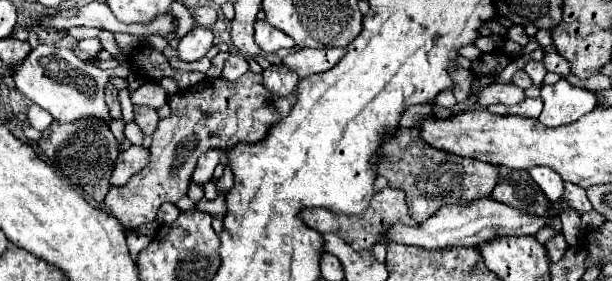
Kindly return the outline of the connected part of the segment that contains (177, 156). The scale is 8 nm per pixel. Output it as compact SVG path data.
M246 72L234 82L224 78L204 78L204 82L178 90L170 98L172 114L158 122L152 134L150 162L138 174L134 174L126 186L110 188L106 194L106 210L124 226L124 230L138 228L156 220L158 208L164 202L178 202L190 186L192 172L198 156L210 148L230 150L236 144L254 144L266 138L268 130L278 124L296 104L296 92L288 96L276 96L262 84L262 76Z

